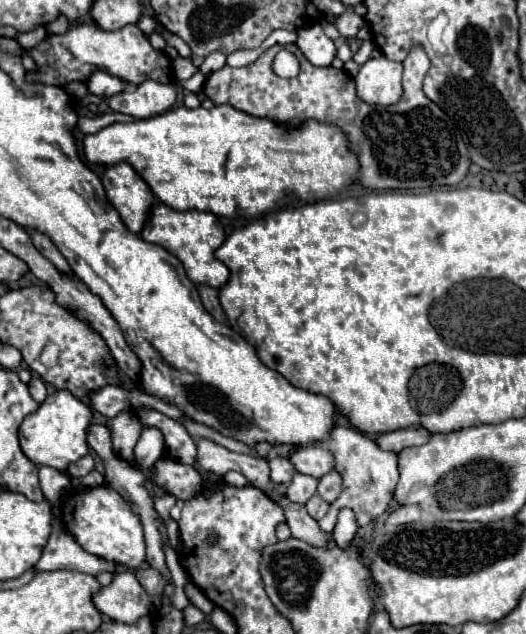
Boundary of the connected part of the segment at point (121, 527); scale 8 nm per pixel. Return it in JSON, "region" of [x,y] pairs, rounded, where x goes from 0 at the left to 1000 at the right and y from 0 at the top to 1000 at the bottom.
{"region":[[[186,767],[167,773],[141,776],[122,795],[125,814],[122,826],[141,852],[171,874],[183,874],[198,883],[217,883],[240,896],[266,896],[278,883],[274,839],[262,814],[232,789],[232,782],[209,767]]]}

